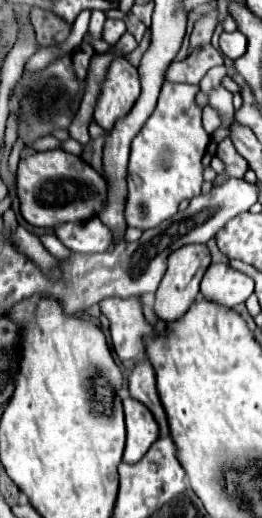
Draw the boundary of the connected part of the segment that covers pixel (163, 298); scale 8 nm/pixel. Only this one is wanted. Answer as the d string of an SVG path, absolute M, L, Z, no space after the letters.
M191 244L191 246L181 246L167 258L167 272L159 284L159 290L155 294L155 314L163 320L177 320L181 318L189 306L197 300L199 294L199 282L205 274L205 270L211 264L211 254L205 244Z

